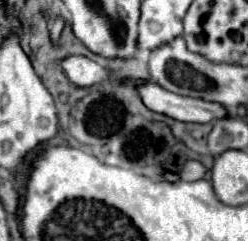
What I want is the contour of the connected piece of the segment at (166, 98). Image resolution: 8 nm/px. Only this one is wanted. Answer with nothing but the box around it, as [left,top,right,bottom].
[117,76,227,124]

